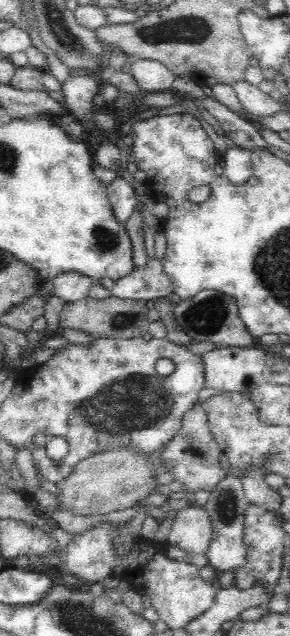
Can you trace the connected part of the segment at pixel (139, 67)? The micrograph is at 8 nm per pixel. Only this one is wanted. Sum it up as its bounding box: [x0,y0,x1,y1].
[129,59,175,92]

